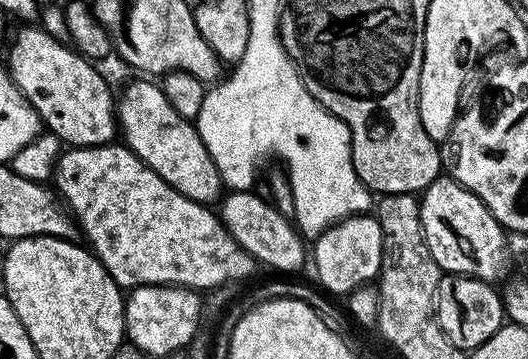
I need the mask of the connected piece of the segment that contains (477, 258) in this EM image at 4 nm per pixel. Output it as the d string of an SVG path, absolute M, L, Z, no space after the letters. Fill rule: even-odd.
M441 175L422 191L419 203L424 242L441 271L445 274L461 273L489 283L496 283L507 271L506 230L492 218L491 211L478 195L459 185L451 176Z

